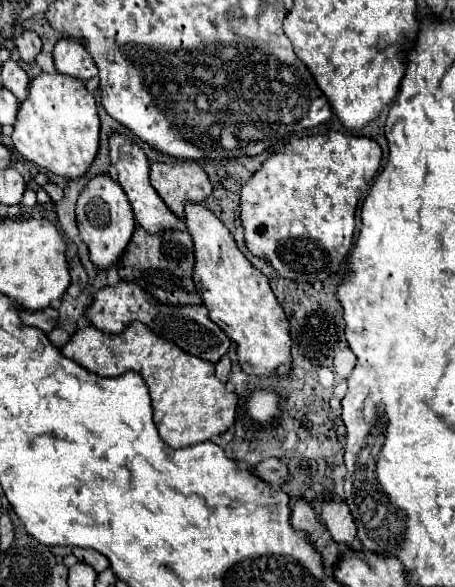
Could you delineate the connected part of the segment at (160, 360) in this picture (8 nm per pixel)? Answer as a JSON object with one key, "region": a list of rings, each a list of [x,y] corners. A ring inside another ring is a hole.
{"region":[[[132,322],[122,334],[116,336],[108,336],[92,326],[76,330],[60,352],[100,376],[118,376],[126,370],[136,370],[148,386],[154,422],[162,440],[170,448],[186,448],[206,442],[216,434],[224,434],[234,424],[238,396],[228,392],[226,386],[218,382],[214,376],[214,366],[198,360],[196,356],[188,356],[172,342],[152,334],[140,322]]]}

